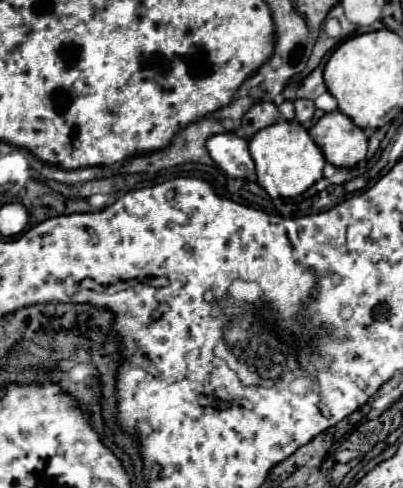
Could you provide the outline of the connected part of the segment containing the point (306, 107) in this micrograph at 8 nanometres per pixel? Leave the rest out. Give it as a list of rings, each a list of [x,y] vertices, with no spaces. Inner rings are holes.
[[[294,100],[294,108],[296,108],[296,122],[304,124],[304,122],[312,120],[312,116],[314,116],[312,100]]]

